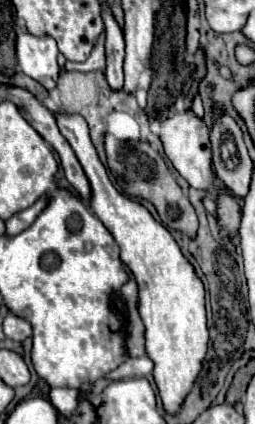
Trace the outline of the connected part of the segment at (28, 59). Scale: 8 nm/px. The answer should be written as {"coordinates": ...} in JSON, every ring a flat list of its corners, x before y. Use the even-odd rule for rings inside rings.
{"coordinates":[[20,31,16,37,16,59,24,75,32,77,46,89,54,89,60,67,56,63,58,47,50,35,32,35]]}

